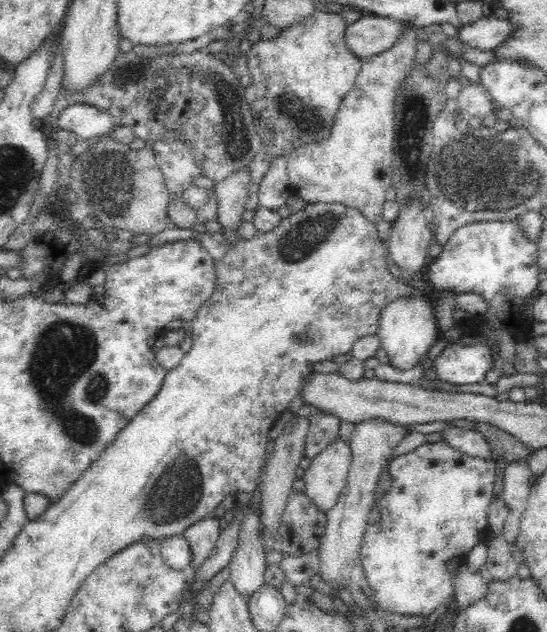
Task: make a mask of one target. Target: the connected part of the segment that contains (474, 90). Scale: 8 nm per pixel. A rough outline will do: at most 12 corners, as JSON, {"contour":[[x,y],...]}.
{"contour":[[480,83],[464,86],[457,113],[482,120],[495,103]]}

